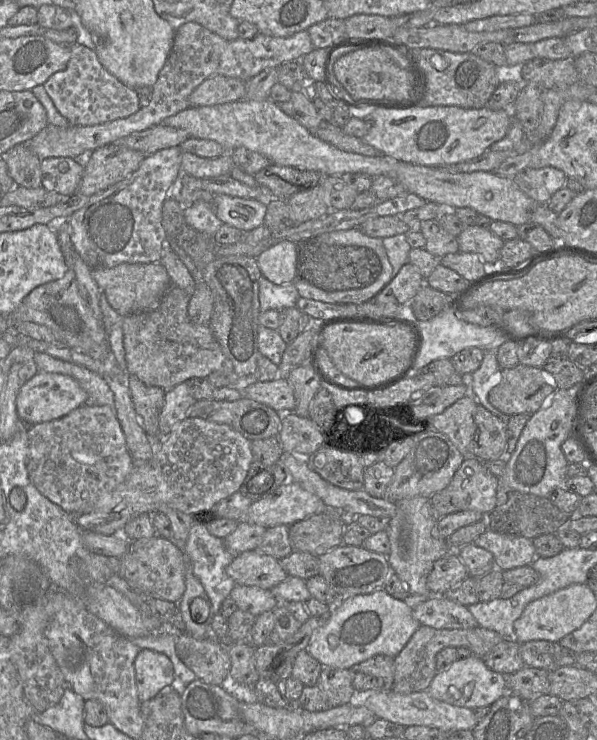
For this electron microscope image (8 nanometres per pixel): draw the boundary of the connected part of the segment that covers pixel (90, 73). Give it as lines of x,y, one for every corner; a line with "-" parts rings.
79,44
70,45
71,57
64,70
52,74
42,85
52,100
54,107
63,116
69,126
92,126
129,117
139,108
141,100
133,88
119,84
99,65
94,50

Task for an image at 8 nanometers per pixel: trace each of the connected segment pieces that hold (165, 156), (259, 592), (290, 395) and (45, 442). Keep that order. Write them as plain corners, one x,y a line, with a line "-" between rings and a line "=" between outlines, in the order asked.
174,146
146,155
132,174
107,189
89,196
87,204
67,219
74,250
91,269
111,268
122,263
145,264
160,261
166,243
161,223
162,204
169,196
174,182
181,175
182,154
180,147
=
235,585
230,596
238,609
247,611
255,617
266,611
274,611
279,604
279,600
272,590
256,586
=
285,376
266,382
257,381
245,389
243,397
262,403
278,413
294,412
296,407
293,389
=
84,404
65,416
27,425
27,472
35,488
71,515
90,513
103,494
115,490
134,468
114,404

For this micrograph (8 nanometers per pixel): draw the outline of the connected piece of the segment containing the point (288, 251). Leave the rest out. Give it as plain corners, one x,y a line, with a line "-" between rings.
282,240
263,251
256,258
264,277
277,285
294,282
298,277
298,245

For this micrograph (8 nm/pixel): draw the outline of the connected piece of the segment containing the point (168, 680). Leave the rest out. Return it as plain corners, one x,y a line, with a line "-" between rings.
141,649
134,660
135,683
140,702
156,696
174,681
171,661
162,653

